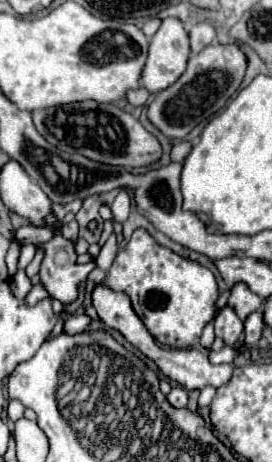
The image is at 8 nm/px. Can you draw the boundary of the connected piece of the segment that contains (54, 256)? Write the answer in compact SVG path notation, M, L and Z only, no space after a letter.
M62 234L42 246L46 252L40 268L44 288L54 300L60 300L62 304L76 302L80 282L86 280L86 276L96 268L96 264L76 264L74 242L62 238Z

